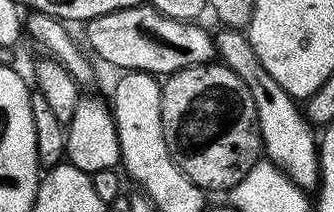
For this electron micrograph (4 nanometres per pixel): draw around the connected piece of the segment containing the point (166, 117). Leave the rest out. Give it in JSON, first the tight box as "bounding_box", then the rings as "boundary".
{"bounding_box":[161,62,264,193],"boundary":[[[212,62],[177,70],[162,81],[161,87],[161,126],[165,130],[165,142],[169,146],[173,162],[177,162],[179,169],[208,193],[226,193],[237,186],[237,182],[241,182],[241,178],[245,178],[245,174],[249,174],[249,170],[253,170],[253,166],[264,155],[257,106],[245,82],[241,82],[241,78],[237,78],[237,74],[233,74],[233,70],[226,64]]]}

